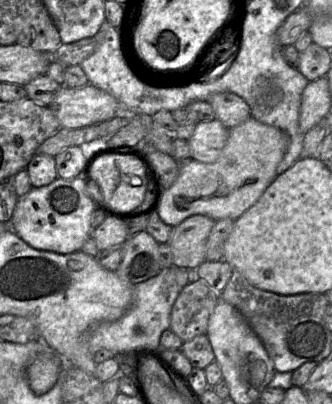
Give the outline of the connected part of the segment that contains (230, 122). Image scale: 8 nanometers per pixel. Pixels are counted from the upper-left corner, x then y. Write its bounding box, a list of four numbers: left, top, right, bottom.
[207,92,251,129]

